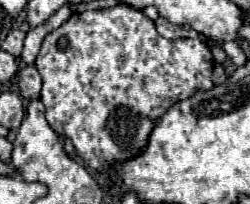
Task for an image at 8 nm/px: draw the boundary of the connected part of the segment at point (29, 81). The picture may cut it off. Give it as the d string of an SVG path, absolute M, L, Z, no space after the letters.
M34 65L24 67L18 73L18 85L20 85L20 93L26 99L38 99L40 97L40 87L42 87L42 79L38 75L38 69Z

